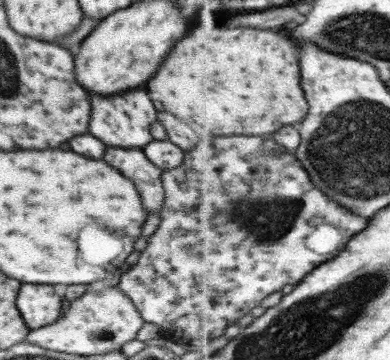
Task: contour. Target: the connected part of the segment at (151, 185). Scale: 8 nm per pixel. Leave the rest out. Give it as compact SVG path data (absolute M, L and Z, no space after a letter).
M107 147L103 161L123 173L137 187L147 214L157 214L162 208L164 189L160 180L162 169L151 165L139 149Z

